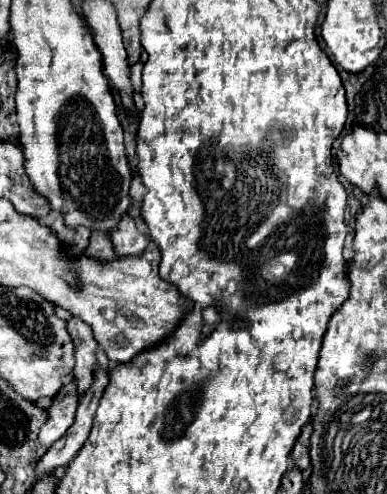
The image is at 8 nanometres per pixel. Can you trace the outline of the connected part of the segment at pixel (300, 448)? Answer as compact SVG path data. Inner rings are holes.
M307 424L301 432L301 436L297 438L295 442L295 448L293 448L293 464L299 468L299 470L305 470L309 468L309 436L311 436L311 424Z

